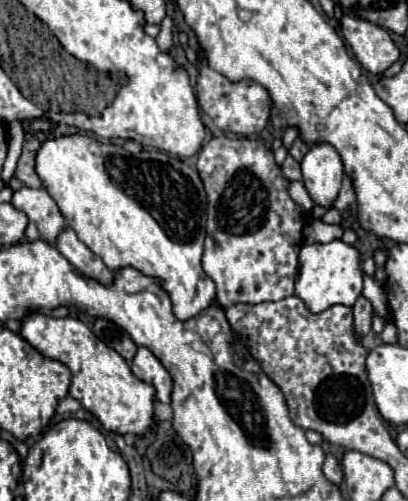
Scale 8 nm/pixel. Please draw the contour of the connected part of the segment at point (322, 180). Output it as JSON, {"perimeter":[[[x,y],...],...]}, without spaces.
{"perimeter":[[[314,142],[302,158],[302,176],[312,200],[320,206],[330,206],[338,196],[344,176],[344,166],[334,146]]]}

